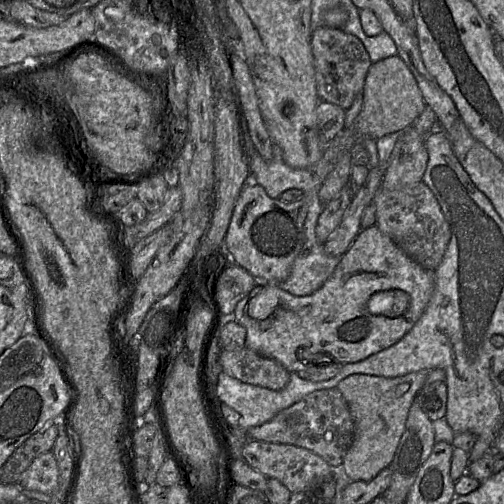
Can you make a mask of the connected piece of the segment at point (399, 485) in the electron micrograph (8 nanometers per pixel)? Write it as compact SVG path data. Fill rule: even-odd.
M415 397L408 413L405 431L389 466L392 471L392 477L389 487L382 494L384 498L393 502L405 503L406 497L415 482L422 465L430 456L434 444L435 432L432 421L420 408Z

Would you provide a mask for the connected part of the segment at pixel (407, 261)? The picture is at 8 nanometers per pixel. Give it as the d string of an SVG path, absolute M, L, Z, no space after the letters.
M373 225L371 227L361 229L354 242L341 257L332 275L326 280L322 287L314 293L306 296L296 296L281 289L277 285L277 283L268 283L267 285L255 285L250 293L237 303L233 314L236 318L236 322L246 329L246 339L244 347L264 357L279 362L289 372L297 372L302 370L306 364L314 364L307 363L307 361L315 359L314 355L328 354L342 364L355 363L358 361L362 361L370 355L378 353L394 345L403 336L405 336L420 319L428 303L431 300L434 287L434 271L422 267L420 264L410 258L389 236L384 234L377 227L377 225Z

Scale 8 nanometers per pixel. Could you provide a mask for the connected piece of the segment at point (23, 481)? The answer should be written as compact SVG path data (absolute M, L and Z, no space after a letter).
M52 451L37 456L17 483L23 491L53 494L58 488L59 468Z

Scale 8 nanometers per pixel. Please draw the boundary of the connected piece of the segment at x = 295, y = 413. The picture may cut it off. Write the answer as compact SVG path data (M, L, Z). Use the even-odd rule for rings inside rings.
M334 387L309 393L271 420L252 427L247 432L249 439L306 448L335 469L341 469L344 456L353 441L354 421L341 392Z

